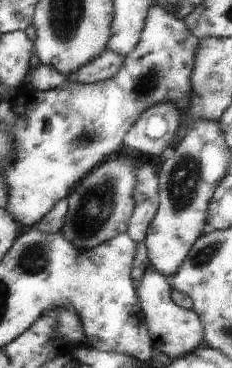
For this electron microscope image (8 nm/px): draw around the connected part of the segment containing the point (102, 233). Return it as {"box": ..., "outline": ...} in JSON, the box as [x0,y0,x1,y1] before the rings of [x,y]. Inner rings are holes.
{"box":[61,155,144,250],"outline":[[[120,155],[114,160],[105,160],[98,165],[98,168],[93,168],[93,171],[77,184],[72,194],[67,196],[69,210],[61,231],[80,250],[108,243],[116,235],[128,231],[129,218],[133,215],[136,204],[139,160],[144,159],[126,158]]]}

